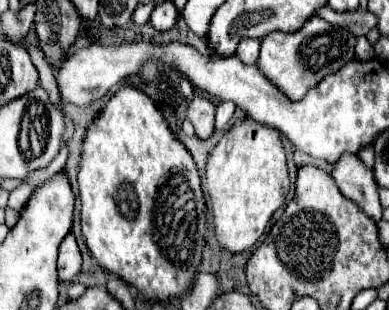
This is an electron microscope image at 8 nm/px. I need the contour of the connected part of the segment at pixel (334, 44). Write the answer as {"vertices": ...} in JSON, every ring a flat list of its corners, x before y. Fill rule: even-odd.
{"vertices":[[314,16,302,26,302,30,294,34,272,32,264,36,256,66,260,66,262,74,278,90,282,90,282,94,288,94,288,98,292,100,300,100,310,88,318,86,318,82,326,74,340,70,344,64,352,60,354,44,356,44,356,36,352,32,340,26,332,26,320,16]]}

